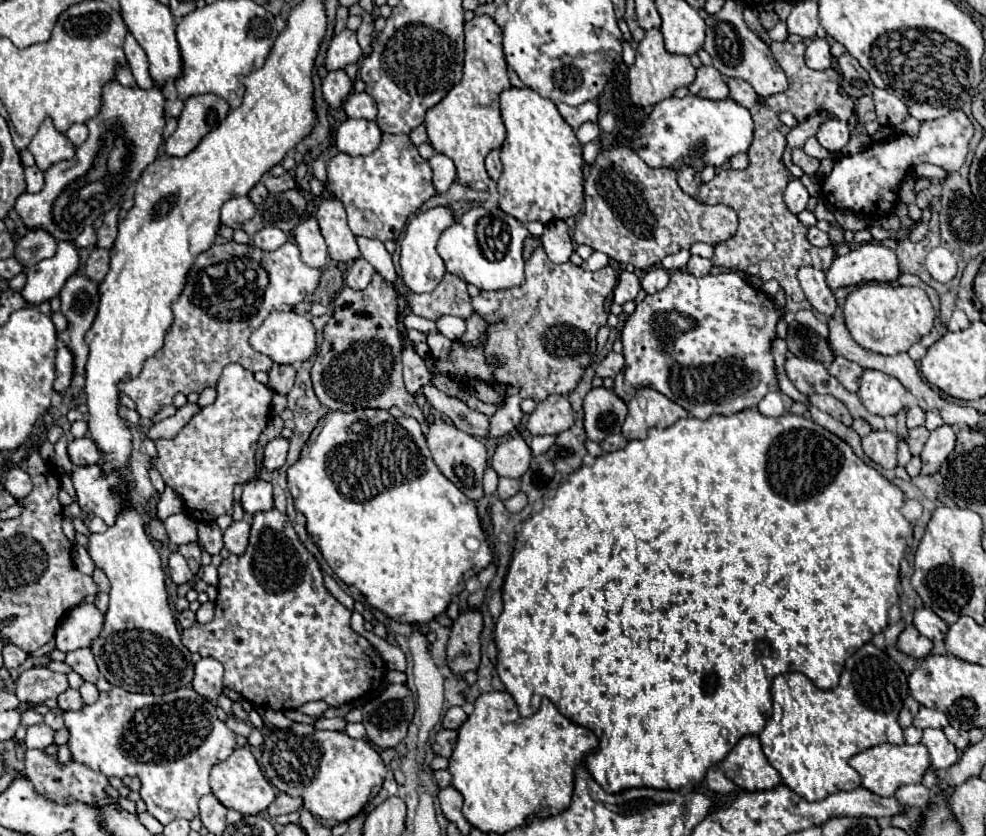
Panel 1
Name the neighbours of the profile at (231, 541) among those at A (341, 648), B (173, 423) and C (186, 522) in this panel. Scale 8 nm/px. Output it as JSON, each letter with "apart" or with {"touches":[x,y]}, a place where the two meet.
{"A":{"touches":[248,539]},"B":"apart","C":"apart"}

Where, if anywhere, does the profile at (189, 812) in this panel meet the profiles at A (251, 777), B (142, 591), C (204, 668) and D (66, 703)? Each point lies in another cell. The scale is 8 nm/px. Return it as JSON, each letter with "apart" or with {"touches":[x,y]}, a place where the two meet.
{"A":{"touches":[218,763]},"B":{"touches":[149,693]},"C":{"touches":[201,695]},"D":{"touches":[75,709]}}

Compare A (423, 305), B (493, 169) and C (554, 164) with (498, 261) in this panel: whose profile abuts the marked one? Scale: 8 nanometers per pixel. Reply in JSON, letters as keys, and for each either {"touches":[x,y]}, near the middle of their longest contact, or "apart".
{"A":{"touches":[457,276]},"B":"apart","C":{"touches":[509,215]}}

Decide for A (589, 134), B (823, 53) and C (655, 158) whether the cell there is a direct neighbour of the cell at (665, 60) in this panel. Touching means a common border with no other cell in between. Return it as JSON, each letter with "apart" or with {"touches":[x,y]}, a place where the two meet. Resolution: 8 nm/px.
{"A":"apart","B":"apart","C":{"touches":[663,99]}}

